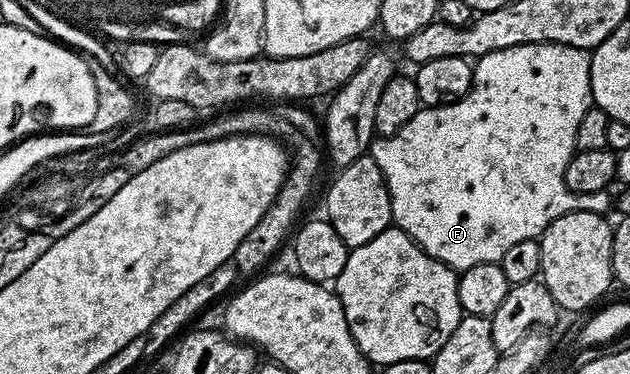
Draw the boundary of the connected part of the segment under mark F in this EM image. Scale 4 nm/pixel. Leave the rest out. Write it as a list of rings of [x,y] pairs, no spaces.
[[[522,44],[521,46],[509,46],[505,50],[493,50],[493,54],[485,54],[478,57],[473,64],[474,81],[471,88],[468,89],[464,96],[458,100],[453,100],[450,103],[442,104],[439,107],[420,107],[417,114],[413,114],[413,118],[409,118],[409,122],[405,122],[405,126],[401,126],[401,130],[397,130],[397,134],[392,136],[384,136],[376,139],[369,149],[369,155],[375,160],[380,172],[383,175],[383,180],[387,185],[388,194],[391,198],[391,218],[394,227],[403,229],[424,252],[432,256],[434,260],[440,260],[442,264],[446,264],[452,270],[466,270],[477,266],[478,264],[494,264],[502,261],[505,250],[510,250],[512,246],[517,246],[517,242],[525,242],[526,240],[533,240],[542,237],[543,231],[553,223],[557,218],[561,218],[570,212],[587,212],[597,213],[599,215],[606,215],[612,204],[611,195],[608,191],[591,191],[589,194],[581,195],[577,192],[571,192],[567,189],[567,183],[563,175],[567,169],[567,163],[571,161],[573,153],[576,151],[575,135],[577,134],[577,126],[581,126],[581,118],[585,118],[587,109],[592,107],[593,101],[591,98],[591,52],[586,48],[574,48],[573,46],[565,46],[564,44]]]

